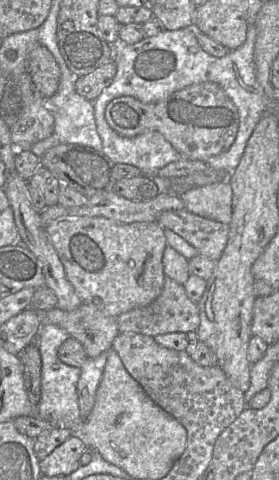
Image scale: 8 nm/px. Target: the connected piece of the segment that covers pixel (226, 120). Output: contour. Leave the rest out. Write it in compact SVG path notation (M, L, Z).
M213 82L188 86L156 103L143 103L135 97L121 96L108 103L105 118L109 126L124 137L157 131L183 158L203 162L227 151L239 129L238 108L223 88Z

